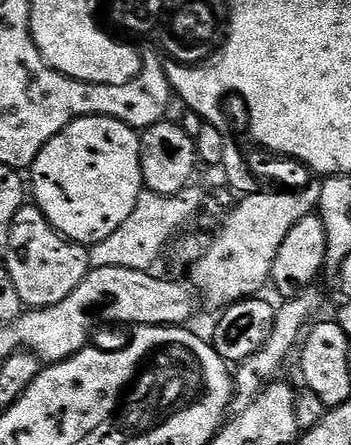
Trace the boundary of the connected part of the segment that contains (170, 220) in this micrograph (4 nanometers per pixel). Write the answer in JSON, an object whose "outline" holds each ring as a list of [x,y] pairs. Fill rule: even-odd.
{"outline":[[[186,186],[176,195],[162,195],[147,189],[140,192],[135,207],[114,233],[89,248],[89,264],[93,268],[122,267],[148,271],[170,237],[200,209],[206,193],[198,187]]]}

